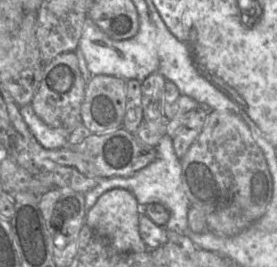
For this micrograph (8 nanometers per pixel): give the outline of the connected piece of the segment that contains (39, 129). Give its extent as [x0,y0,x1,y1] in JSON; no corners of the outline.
[19,104,69,150]

